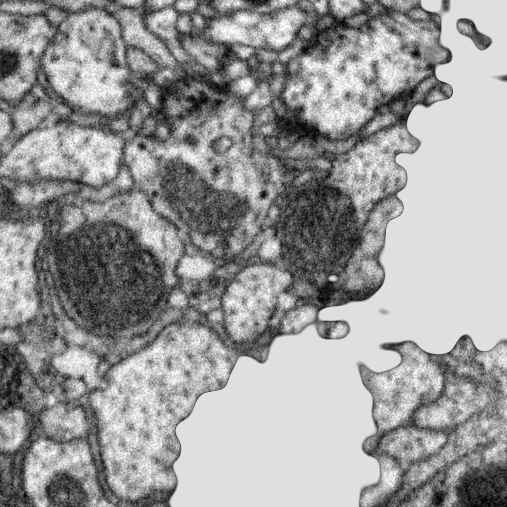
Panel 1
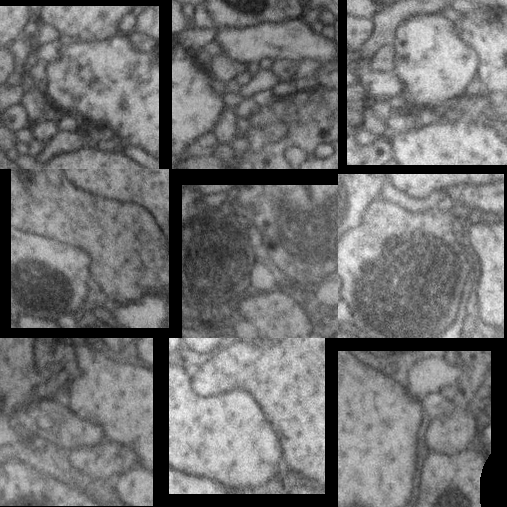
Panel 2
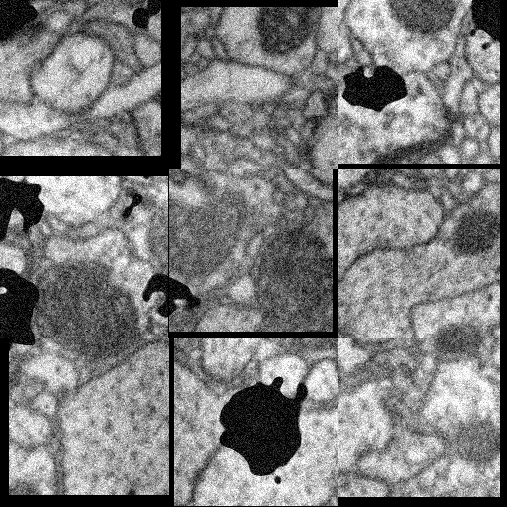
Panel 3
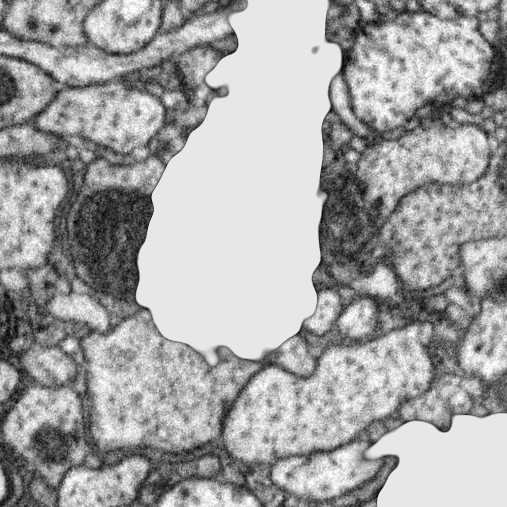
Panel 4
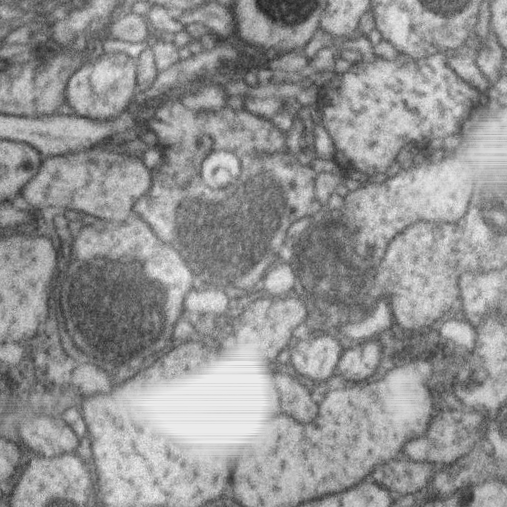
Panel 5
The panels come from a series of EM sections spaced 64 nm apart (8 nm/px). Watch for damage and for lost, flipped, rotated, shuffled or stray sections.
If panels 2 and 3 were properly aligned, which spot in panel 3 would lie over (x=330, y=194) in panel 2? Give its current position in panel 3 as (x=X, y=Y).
(x=177, y=206)

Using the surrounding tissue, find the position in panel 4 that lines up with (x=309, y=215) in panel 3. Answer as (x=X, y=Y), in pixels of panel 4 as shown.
(x=354, y=160)

